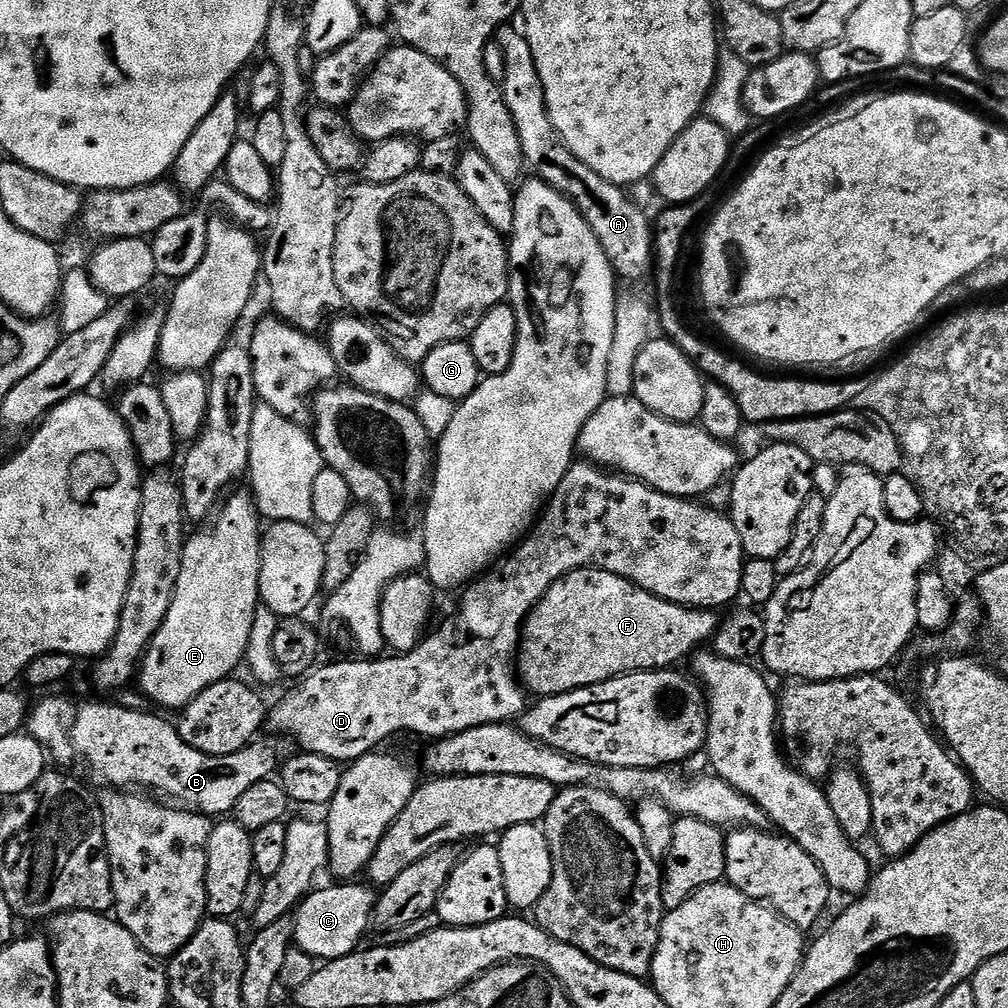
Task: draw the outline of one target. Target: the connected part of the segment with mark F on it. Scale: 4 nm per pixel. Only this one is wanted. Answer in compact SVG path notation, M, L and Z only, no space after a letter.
M575 568L574 571L568 572L562 578L558 578L558 582L554 582L554 586L550 586L550 590L546 590L544 597L532 607L531 612L525 618L524 631L520 633L520 647L518 649L518 679L533 697L543 698L601 684L607 680L613 680L615 676L625 676L631 672L668 670L679 665L676 664L679 660L685 659L684 661L687 661L697 649L707 645L715 636L717 628L720 627L720 621L721 617L715 611L706 608L686 608L683 604L663 600L646 590L637 588L635 584L630 583L626 578L622 578L618 574L610 574L601 568Z

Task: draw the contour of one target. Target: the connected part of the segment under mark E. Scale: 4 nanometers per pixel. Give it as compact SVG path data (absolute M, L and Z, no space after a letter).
M251 491L235 492L217 507L208 522L212 524L205 523L201 532L193 536L191 533L185 539L182 566L178 570L178 582L174 586L170 610L166 610L162 626L158 626L158 632L144 650L144 658L138 669L138 684L140 680L141 690L157 704L157 709L183 710L191 700L198 698L198 694L202 694L202 690L206 690L206 686L229 679L235 673L232 671L244 664L250 629L254 627L254 614L262 606L262 517L257 512Z

